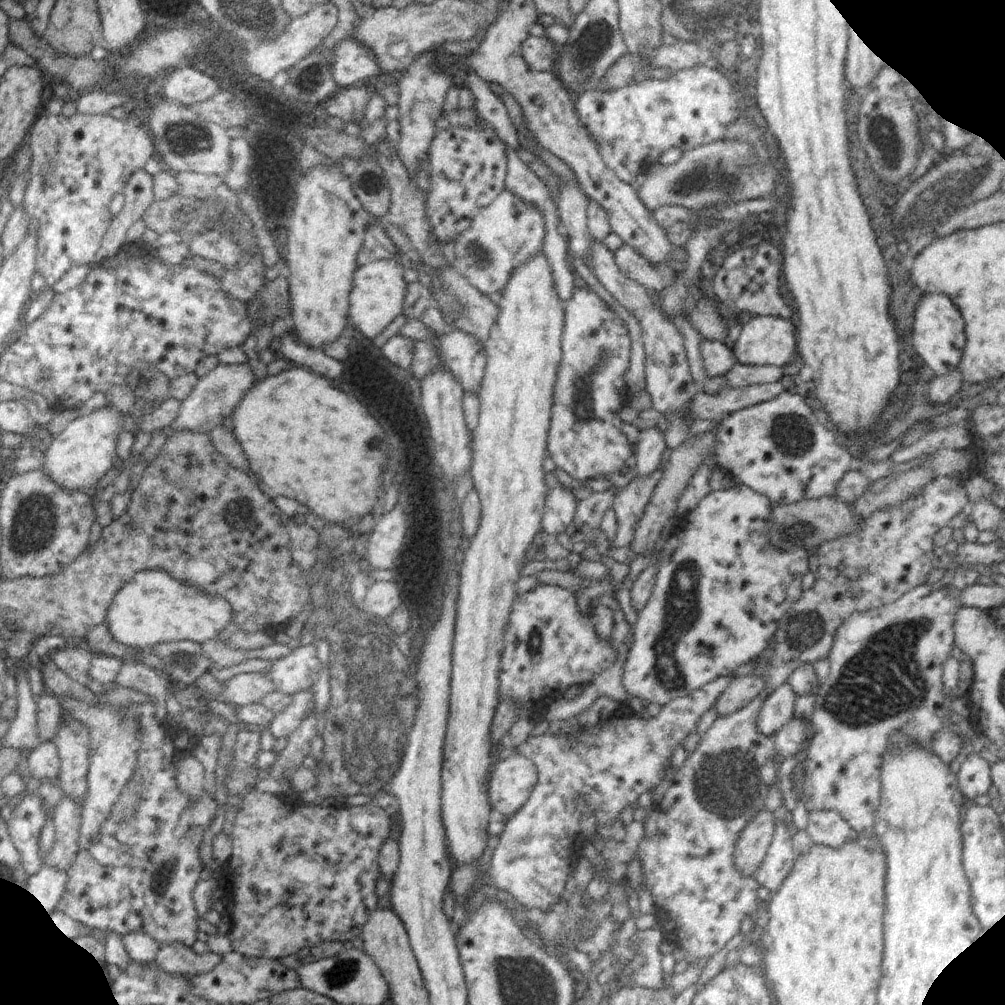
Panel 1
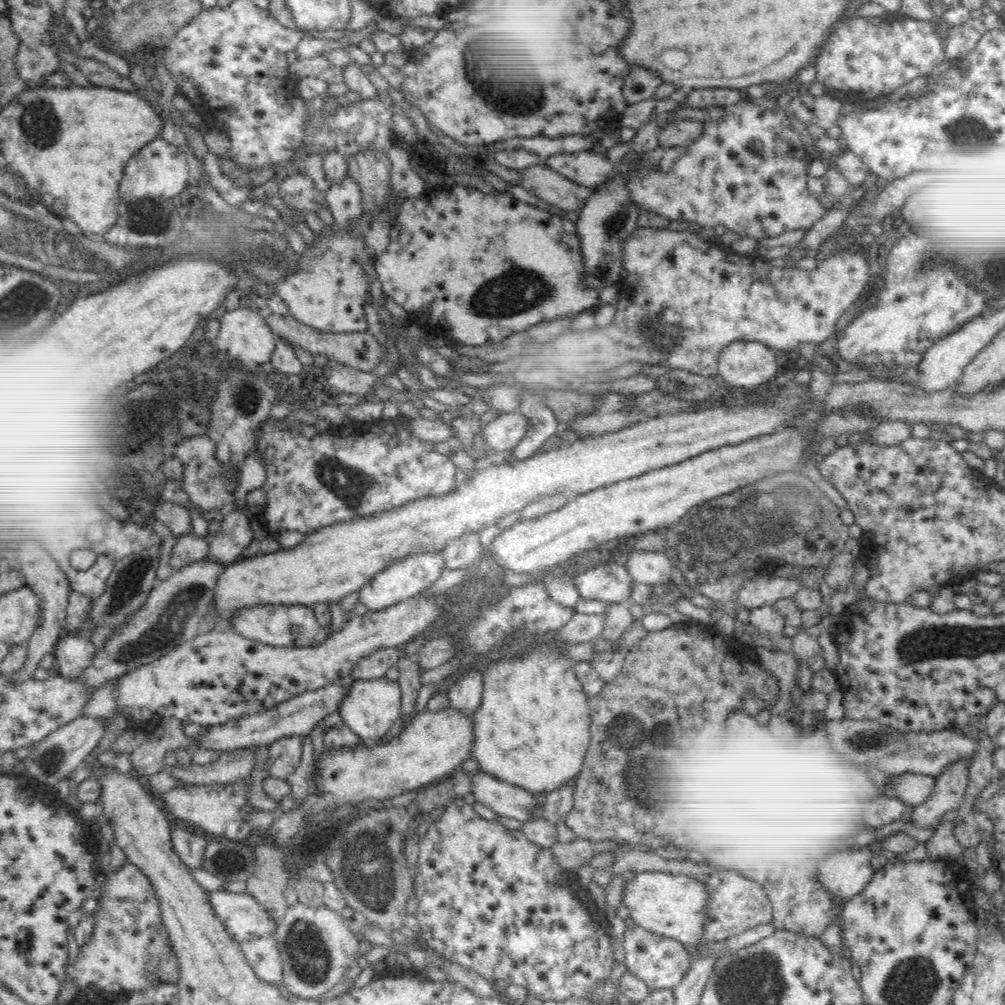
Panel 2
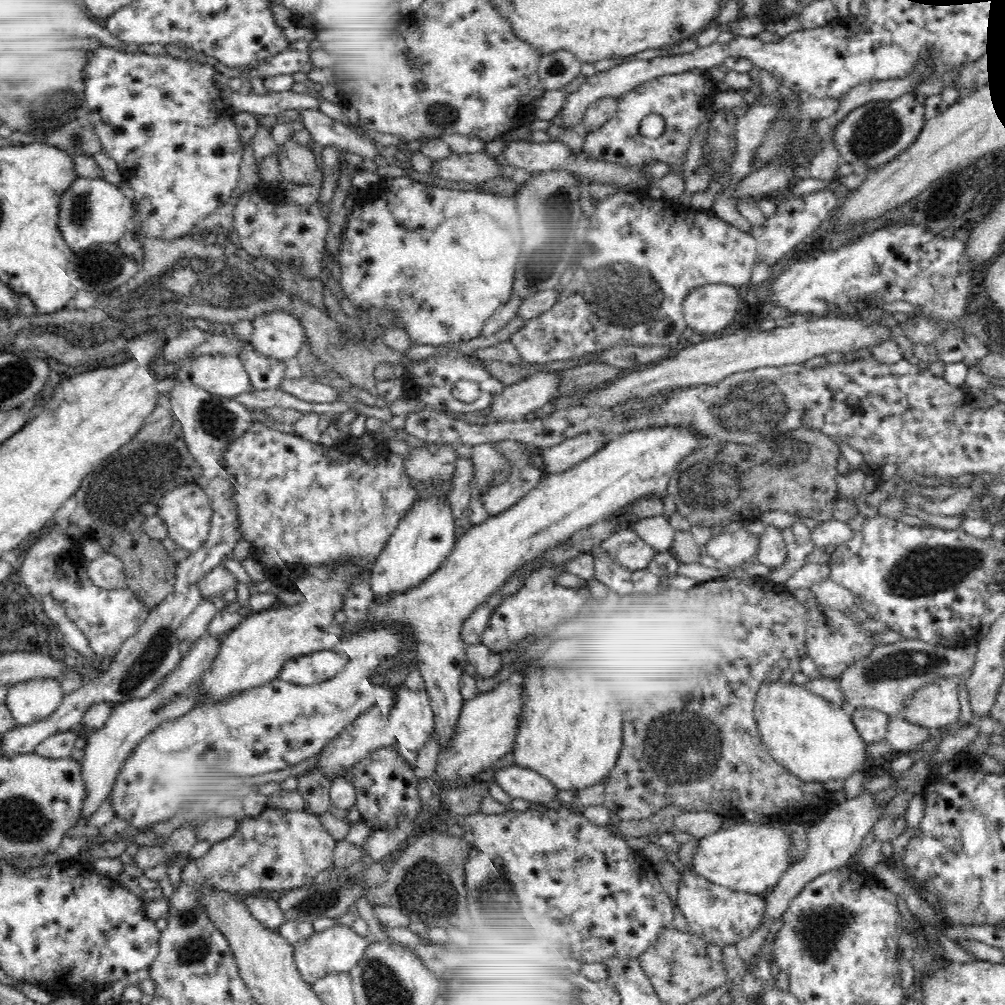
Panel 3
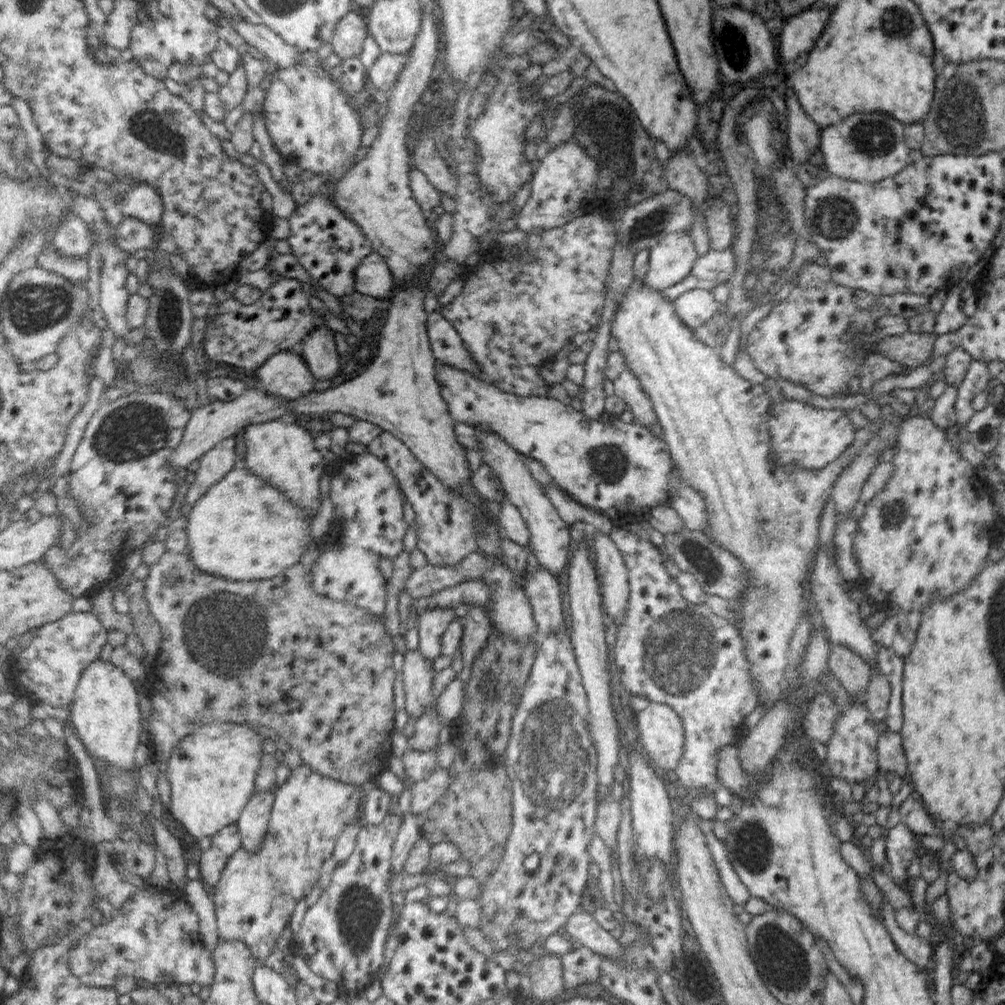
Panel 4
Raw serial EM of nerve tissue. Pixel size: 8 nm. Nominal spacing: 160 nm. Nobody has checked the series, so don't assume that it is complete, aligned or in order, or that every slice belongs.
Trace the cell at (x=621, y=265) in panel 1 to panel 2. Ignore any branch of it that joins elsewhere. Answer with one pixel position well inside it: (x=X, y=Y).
(x=209, y=486)

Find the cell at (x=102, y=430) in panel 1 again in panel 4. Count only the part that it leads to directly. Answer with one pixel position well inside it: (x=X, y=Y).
(x=106, y=718)

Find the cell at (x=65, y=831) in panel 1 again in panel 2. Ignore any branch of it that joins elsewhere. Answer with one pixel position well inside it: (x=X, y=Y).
(x=884, y=752)

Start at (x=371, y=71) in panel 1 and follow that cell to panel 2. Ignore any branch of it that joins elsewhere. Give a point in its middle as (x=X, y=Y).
(x=192, y=849)

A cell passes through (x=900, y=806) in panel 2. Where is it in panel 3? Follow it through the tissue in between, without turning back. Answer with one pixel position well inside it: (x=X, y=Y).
(x=903, y=735)

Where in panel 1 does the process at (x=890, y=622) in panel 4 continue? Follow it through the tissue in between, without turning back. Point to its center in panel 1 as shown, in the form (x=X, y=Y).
(x=827, y=827)

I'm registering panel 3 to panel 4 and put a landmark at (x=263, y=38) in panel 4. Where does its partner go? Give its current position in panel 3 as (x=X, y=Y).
(x=76, y=831)

